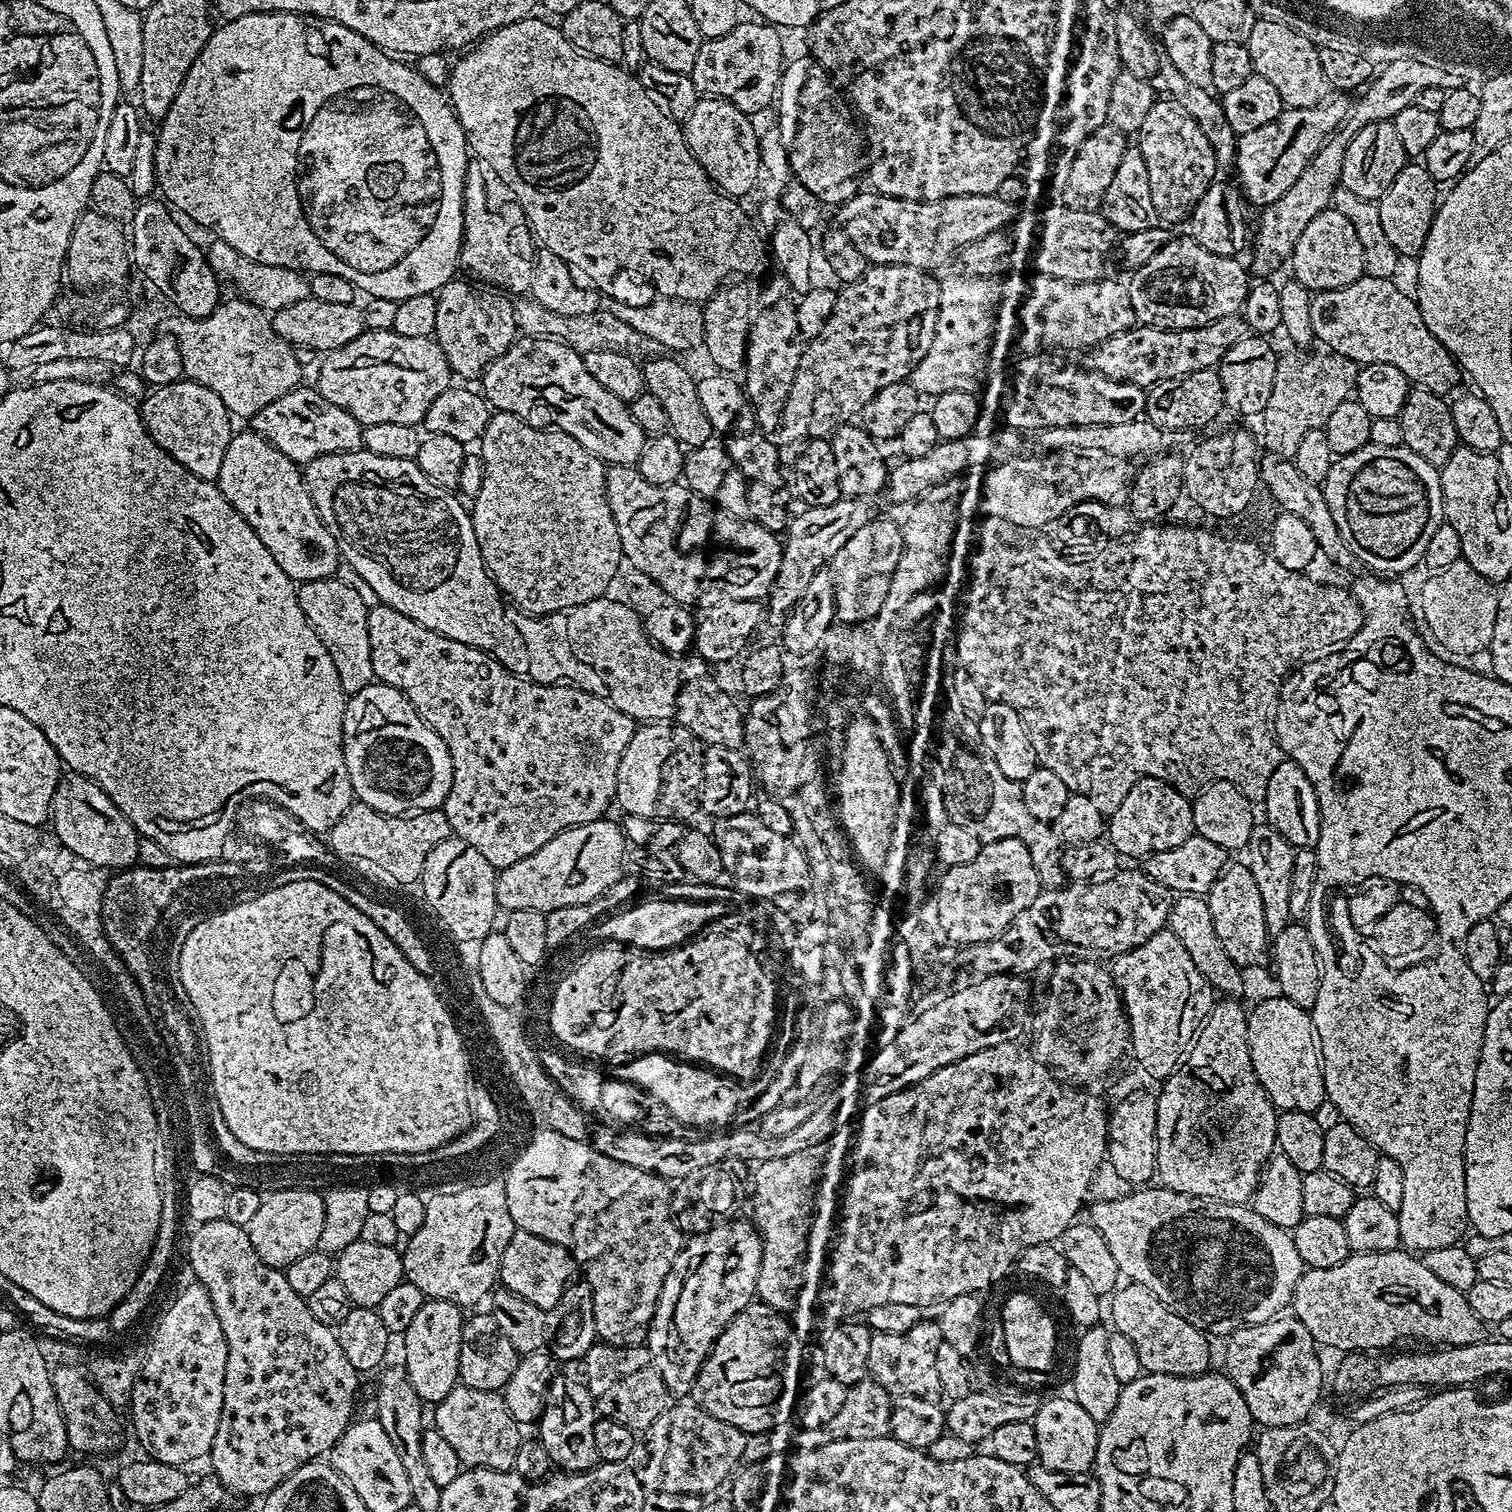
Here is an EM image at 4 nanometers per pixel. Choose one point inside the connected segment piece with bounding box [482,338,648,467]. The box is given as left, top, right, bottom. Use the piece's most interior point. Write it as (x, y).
(542, 379)

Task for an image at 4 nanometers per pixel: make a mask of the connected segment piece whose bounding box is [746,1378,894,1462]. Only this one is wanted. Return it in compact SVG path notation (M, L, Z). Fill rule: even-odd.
M871 1378L851 1385L846 1398L846 1406L842 1406L840 1419L835 1420L829 1428L806 1430L799 1426L777 1428L767 1434L756 1434L748 1441L746 1453L749 1461L765 1460L776 1452L791 1452L802 1448L818 1448L826 1446L832 1440L849 1440L850 1438L882 1438L892 1430L892 1393L886 1391L878 1382Z

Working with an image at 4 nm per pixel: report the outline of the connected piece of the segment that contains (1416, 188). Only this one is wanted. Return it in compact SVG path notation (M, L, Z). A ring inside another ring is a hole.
M1408 162L1405 163L1403 170L1398 174L1398 178L1394 180L1387 194L1378 201L1386 242L1390 242L1390 246L1394 246L1397 256L1416 258L1424 249L1424 243L1430 234L1430 226L1436 223L1438 207L1436 192L1438 192L1438 185L1434 182L1434 178L1430 178L1423 163Z

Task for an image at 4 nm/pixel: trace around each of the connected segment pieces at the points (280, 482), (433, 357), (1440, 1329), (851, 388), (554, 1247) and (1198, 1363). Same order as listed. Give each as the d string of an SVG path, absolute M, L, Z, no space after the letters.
M237 431L226 450L226 458L222 458L222 472L216 475L215 483L224 496L224 503L232 507L232 511L238 513L240 519L254 530L265 552L269 552L272 560L278 562L283 575L289 576L294 582L324 582L335 577L332 575L336 572L336 563L339 565L342 560L340 548L330 530L326 530L310 498L301 469L263 437L256 438L250 432Z
M395 334L377 336L377 340L355 340L347 349L344 364L321 367L320 399L344 409L361 426L419 425L434 398L450 386L450 369L440 346L428 340L404 340Z
M1407 1250L1358 1252L1347 1256L1338 1266L1308 1268L1296 1287L1294 1315L1310 1330L1317 1345L1337 1348L1340 1354L1388 1350L1395 1340L1429 1340L1432 1346L1470 1346L1486 1336L1486 1325L1470 1308L1467 1295L1454 1290L1454 1286L1446 1286L1442 1278L1426 1270L1419 1255Z
M904 264L872 266L869 267L863 279L857 283L847 285L843 289L844 293L841 291L837 295L834 314L830 314L830 322L826 322L826 326L818 339L811 341L800 354L798 374L794 378L794 386L790 386L790 394L786 398L786 406L782 410L782 418L780 419L780 427L778 429L778 447L781 465L795 465L796 459L800 457L805 446L814 440L823 440L831 437L837 428L847 425L851 421L848 420L851 416L859 417L870 402L870 398L874 398L874 394L878 394L878 390L907 381L911 377L912 372L918 366L918 362L922 362L922 358L926 358L926 350L930 350L930 342L934 342L934 326L938 326L941 281L939 279L935 280L932 276L935 275L931 271L922 268L907 268Z
M517 1230L513 1232L506 1250L502 1250L499 1283L515 1296L527 1297L539 1308L555 1309L564 1299L566 1291L573 1287L577 1276L578 1265L575 1258L560 1244L541 1236Z
M1129 1283L1124 1287L1111 1297L1112 1320L1116 1323L1115 1331L1126 1334L1126 1338L1134 1342L1138 1358L1142 1358L1144 1372L1171 1376L1205 1375L1209 1371L1208 1359L1212 1356L1208 1349L1209 1337L1190 1326L1190 1322L1186 1322L1178 1313L1169 1310L1153 1292L1142 1285Z

